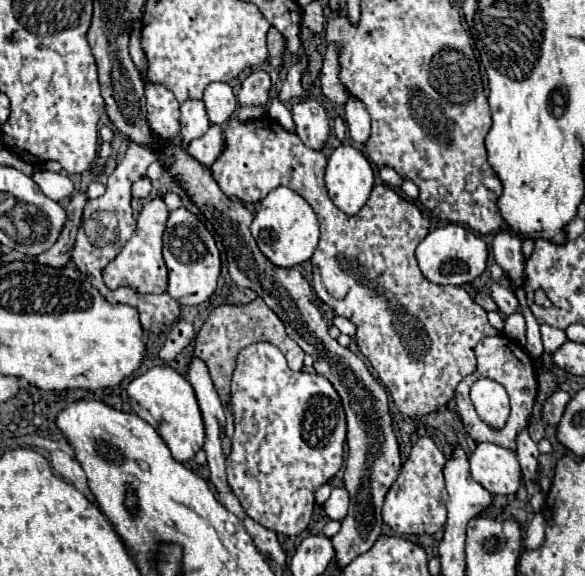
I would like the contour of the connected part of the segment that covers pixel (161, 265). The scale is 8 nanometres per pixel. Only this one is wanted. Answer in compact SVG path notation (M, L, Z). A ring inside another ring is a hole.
M151 198L145 202L139 218L135 234L129 238L129 242L123 246L123 250L117 254L117 258L103 270L103 280L109 288L129 286L137 290L139 294L163 294L167 290L167 268L161 256L163 246L163 230L167 222L167 208L163 198Z

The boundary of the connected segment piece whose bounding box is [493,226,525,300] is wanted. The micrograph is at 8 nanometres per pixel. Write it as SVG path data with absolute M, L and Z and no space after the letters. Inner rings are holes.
M503 226L493 240L493 256L495 256L495 262L515 280L517 298L525 300L525 292L521 288L523 262L525 262L525 258L521 254L521 236L513 234L507 226Z

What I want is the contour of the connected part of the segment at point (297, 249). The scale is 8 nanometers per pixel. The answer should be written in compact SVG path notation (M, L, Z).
M279 186L271 190L261 202L255 212L253 224L251 224L251 234L257 240L259 250L275 264L281 268L293 268L309 260L317 248L319 240L319 222L311 206L293 190Z

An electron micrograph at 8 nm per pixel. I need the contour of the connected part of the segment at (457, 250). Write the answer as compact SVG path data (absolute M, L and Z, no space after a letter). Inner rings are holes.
M447 224L437 228L425 236L425 240L417 246L417 262L423 276L433 284L453 284L463 286L483 274L487 264L487 246L485 242L459 224Z

